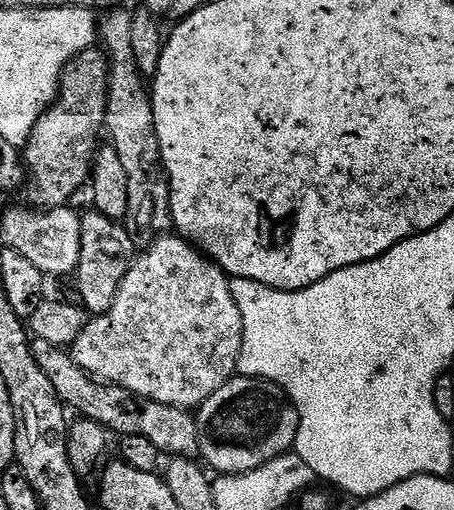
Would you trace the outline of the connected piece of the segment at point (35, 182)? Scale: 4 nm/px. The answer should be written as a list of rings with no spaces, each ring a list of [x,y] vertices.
[[[91,47],[76,55],[64,67],[58,84],[58,96],[54,104],[42,113],[30,138],[24,146],[24,168],[28,174],[24,182],[27,206],[35,210],[61,209],[71,204],[70,200],[78,192],[87,188],[92,176],[94,159],[100,148],[98,136],[103,136],[106,128],[106,83],[108,80],[108,62],[101,48]]]

